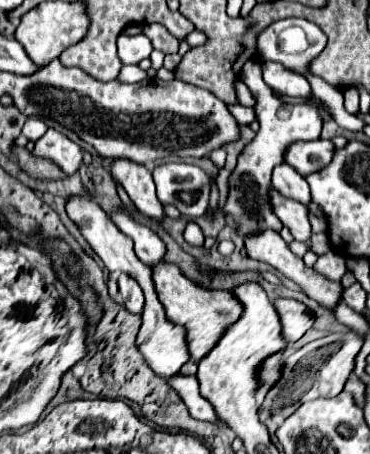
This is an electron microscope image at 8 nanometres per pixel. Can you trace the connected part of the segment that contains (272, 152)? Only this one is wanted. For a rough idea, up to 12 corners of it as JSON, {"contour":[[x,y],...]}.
{"contour":[[248,61],[240,79],[260,131],[230,175],[224,211],[238,233],[282,229],[270,173],[290,143],[320,137],[314,105],[280,103]]}

